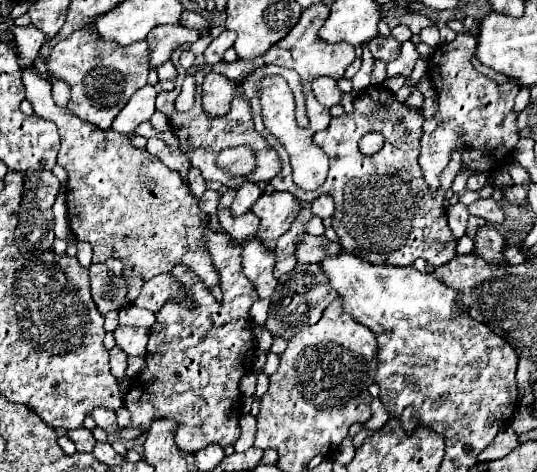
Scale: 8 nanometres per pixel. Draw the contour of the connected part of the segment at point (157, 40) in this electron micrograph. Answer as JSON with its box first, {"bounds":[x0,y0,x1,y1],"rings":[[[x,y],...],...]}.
{"bounds":[147,26,199,68],"rings":[[[159,26],[153,28],[147,36],[149,44],[149,68],[157,68],[167,62],[171,52],[185,42],[195,42],[199,36],[195,30],[179,30],[179,26]]]}

